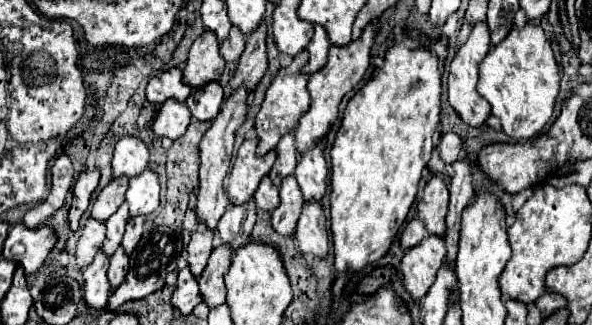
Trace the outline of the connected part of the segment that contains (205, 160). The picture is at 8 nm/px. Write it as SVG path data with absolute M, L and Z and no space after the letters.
M238 88L238 92L234 92L234 96L228 96L222 102L222 110L220 114L214 118L210 130L206 132L206 136L200 142L200 188L198 188L198 202L196 202L196 216L198 222L204 222L208 226L208 230L216 232L216 224L222 218L222 214L228 208L228 196L222 188L224 176L228 174L230 168L230 156L232 156L232 144L234 144L234 132L244 124L246 120L246 112L248 112L248 94L242 92L242 88Z

